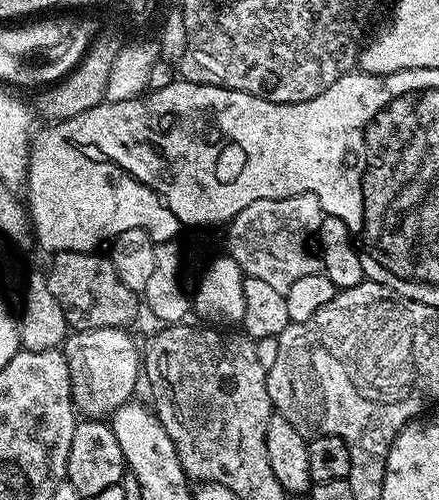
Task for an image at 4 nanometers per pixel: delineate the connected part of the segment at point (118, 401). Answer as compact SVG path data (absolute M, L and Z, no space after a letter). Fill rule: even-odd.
M99 327L78 329L65 338L63 352L73 381L73 403L86 418L101 419L111 415L136 394L133 392L137 389L139 347L137 349L127 334L125 329Z

